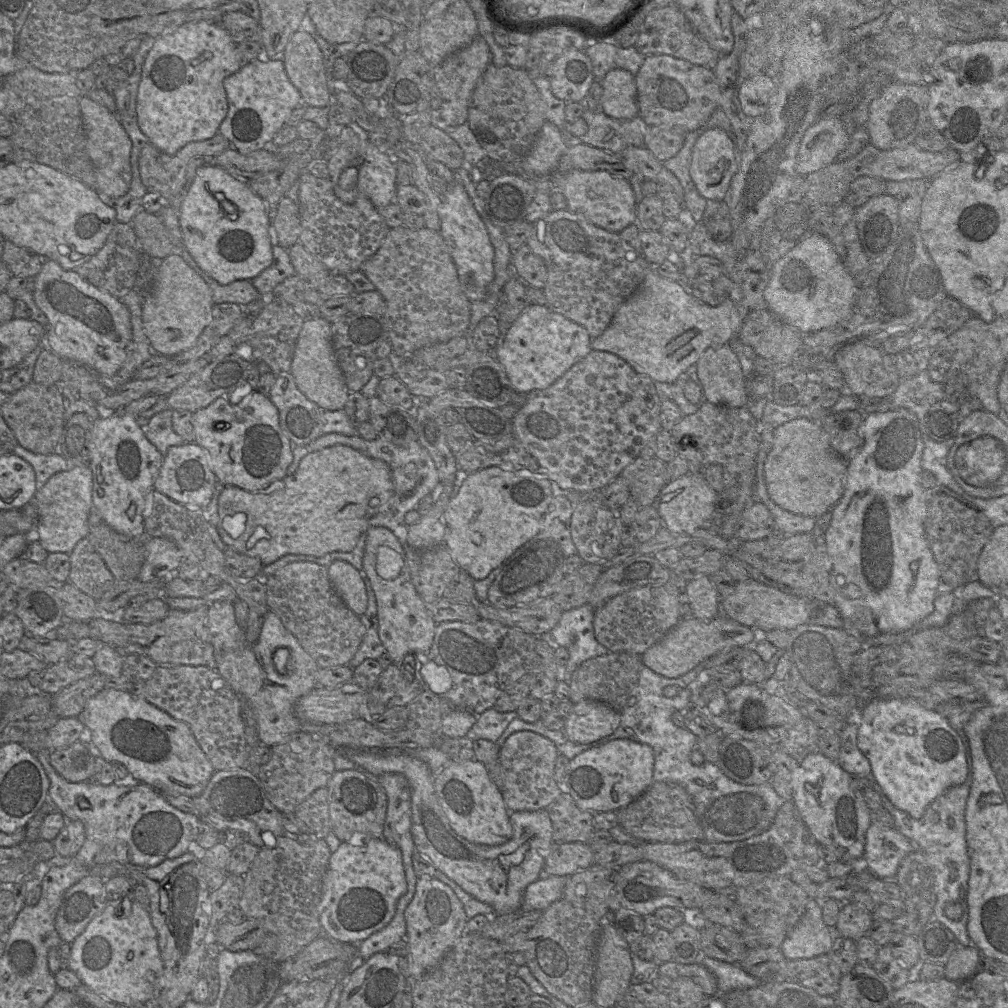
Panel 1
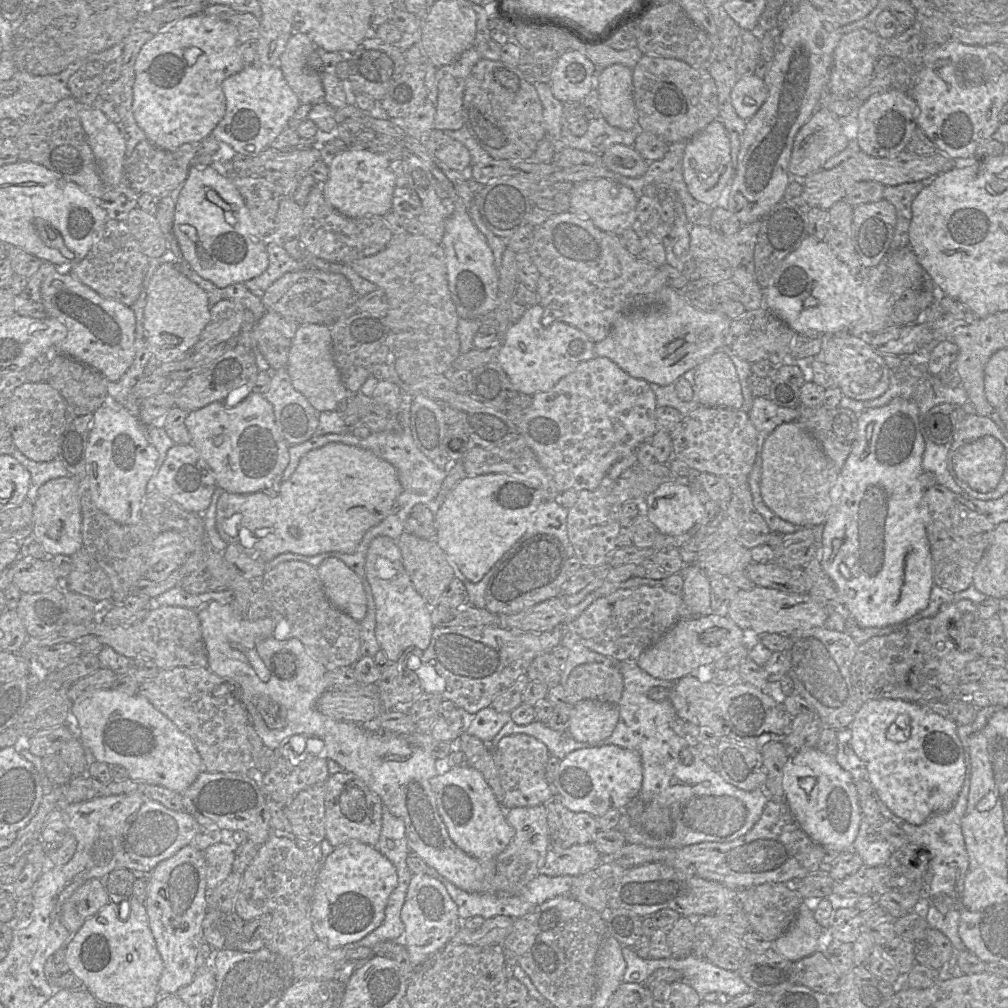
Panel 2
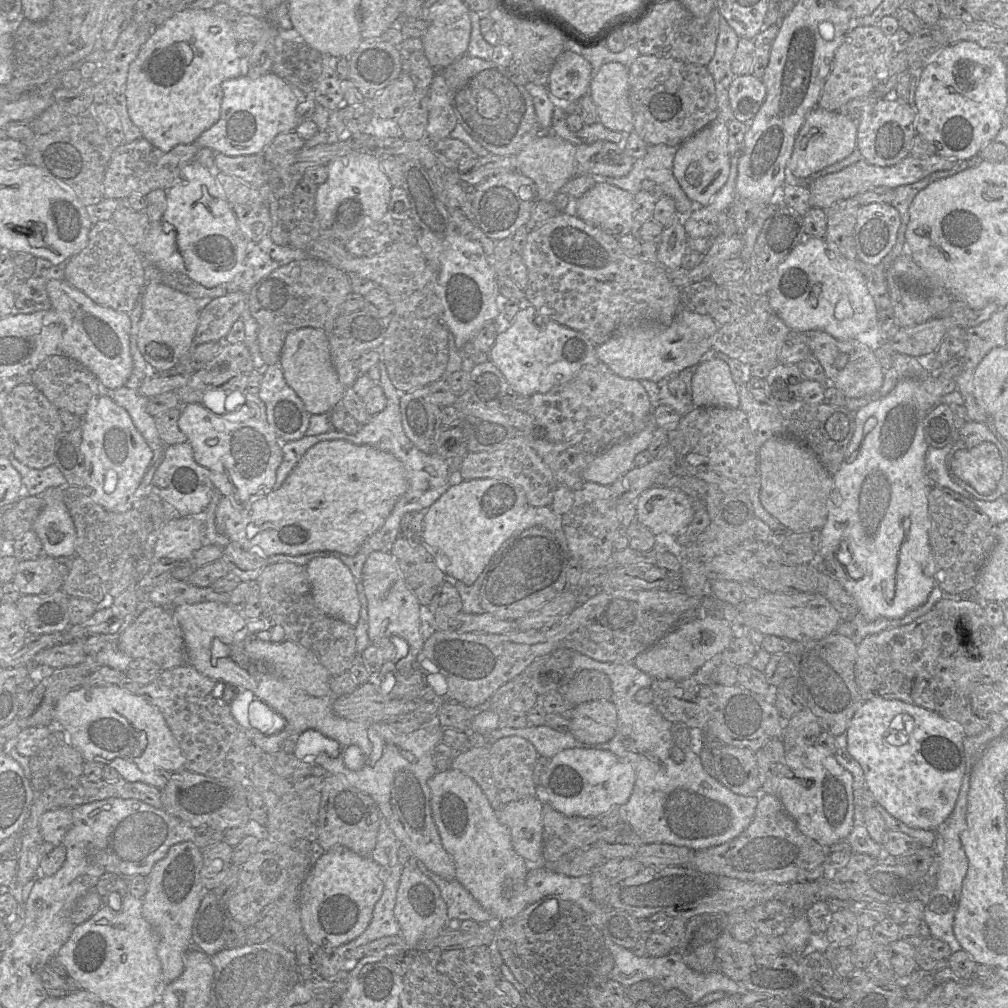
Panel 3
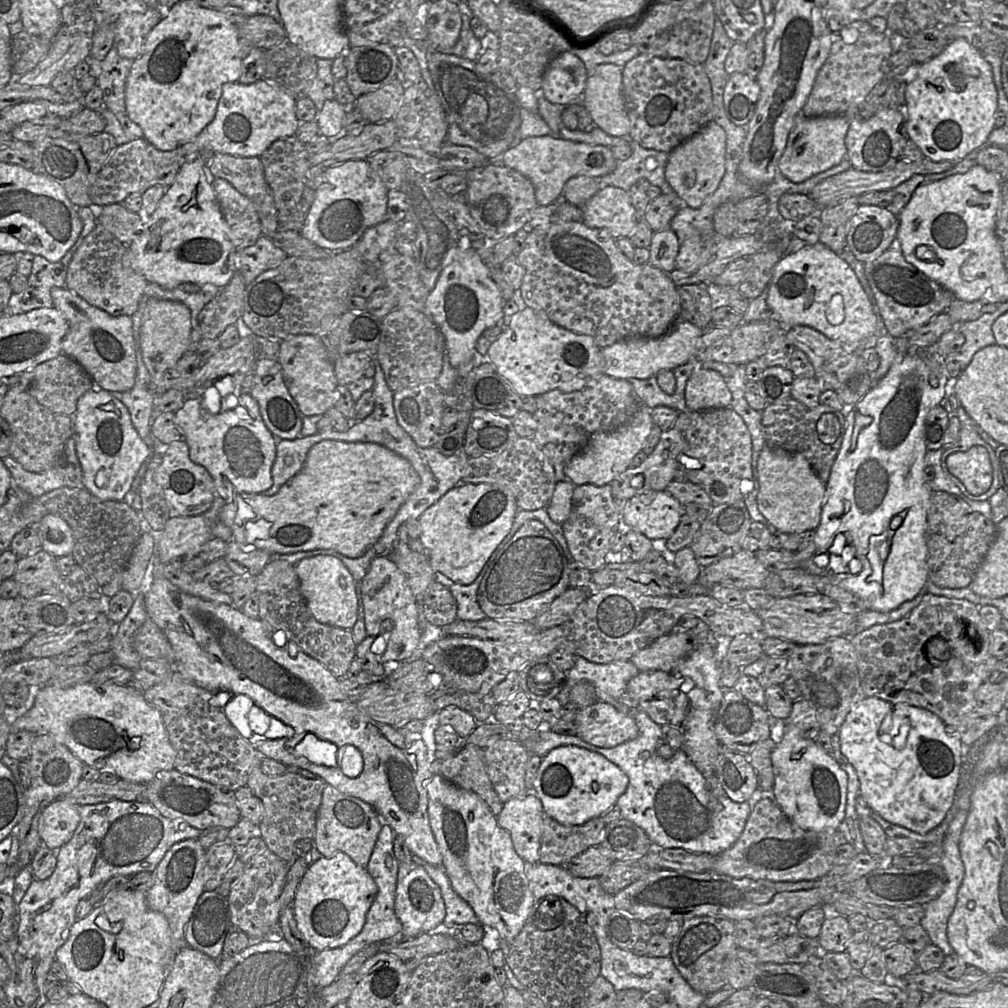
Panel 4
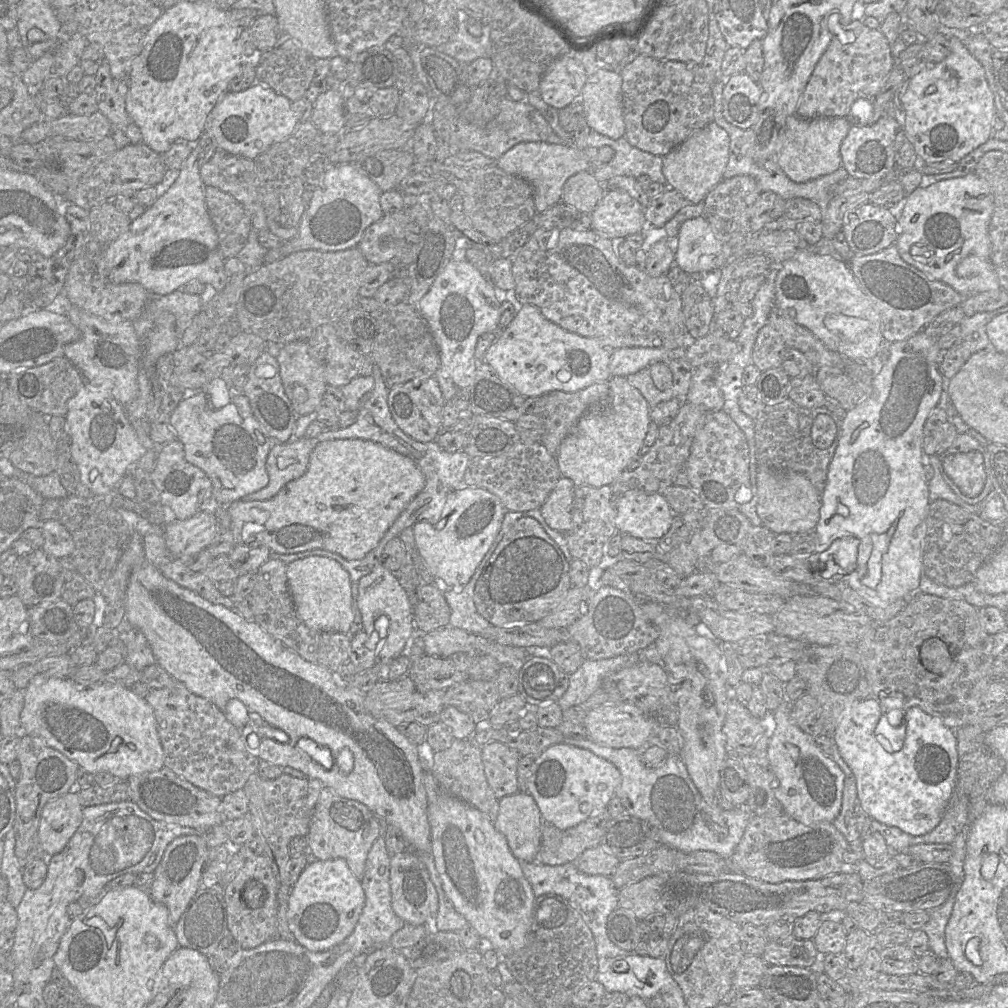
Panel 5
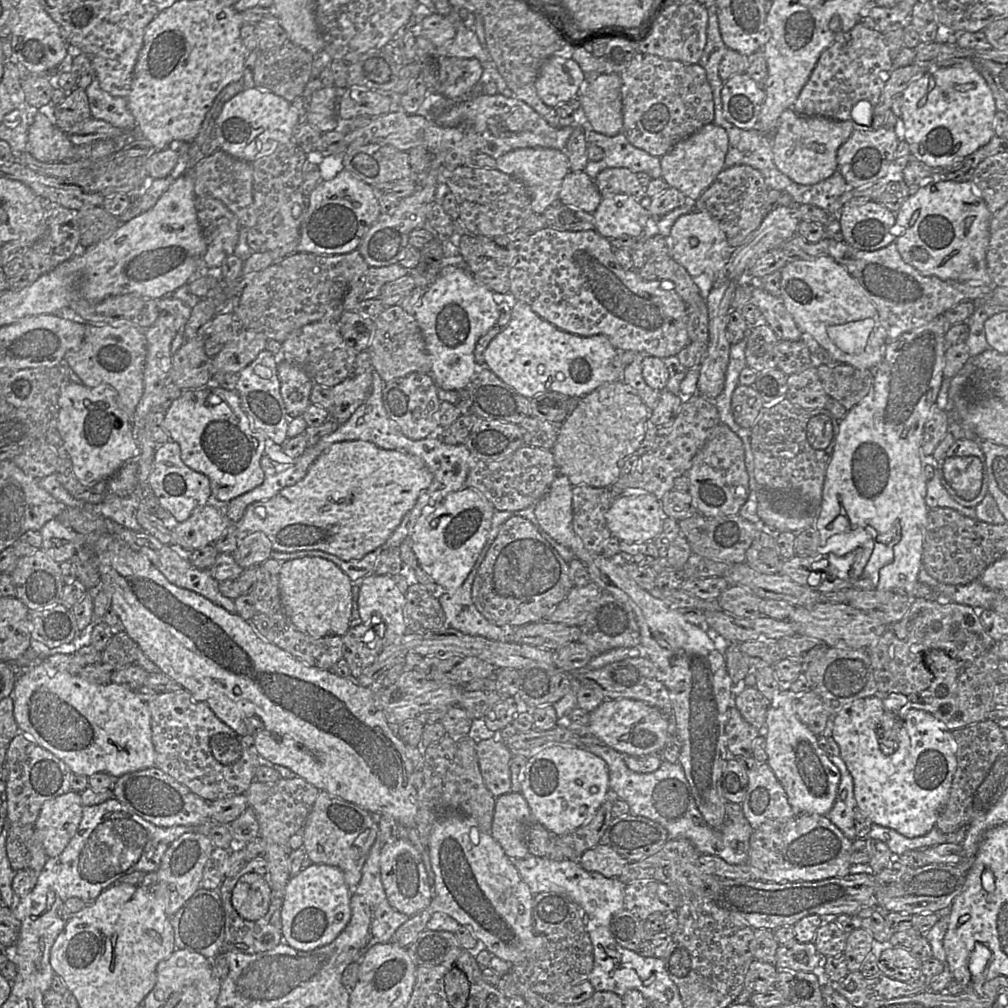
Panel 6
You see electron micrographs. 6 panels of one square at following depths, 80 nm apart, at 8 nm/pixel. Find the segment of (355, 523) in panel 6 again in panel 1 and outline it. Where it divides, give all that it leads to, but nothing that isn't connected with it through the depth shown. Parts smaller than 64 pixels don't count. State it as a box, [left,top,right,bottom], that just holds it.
[217,437,393,566]

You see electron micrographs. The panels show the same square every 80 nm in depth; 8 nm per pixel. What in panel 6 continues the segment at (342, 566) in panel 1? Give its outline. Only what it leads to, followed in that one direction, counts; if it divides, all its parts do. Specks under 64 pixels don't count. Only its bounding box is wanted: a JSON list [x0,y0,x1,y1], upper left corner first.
[279,557,353,637]

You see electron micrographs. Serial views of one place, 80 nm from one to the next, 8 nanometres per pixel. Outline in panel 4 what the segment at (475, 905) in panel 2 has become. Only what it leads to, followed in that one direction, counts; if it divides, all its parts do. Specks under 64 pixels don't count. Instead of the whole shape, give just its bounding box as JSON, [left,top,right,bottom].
[412,854,478,927]

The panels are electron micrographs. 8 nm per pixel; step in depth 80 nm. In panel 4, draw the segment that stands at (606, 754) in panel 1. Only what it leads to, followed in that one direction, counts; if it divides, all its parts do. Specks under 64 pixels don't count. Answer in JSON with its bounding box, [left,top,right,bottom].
[532,745,628,825]

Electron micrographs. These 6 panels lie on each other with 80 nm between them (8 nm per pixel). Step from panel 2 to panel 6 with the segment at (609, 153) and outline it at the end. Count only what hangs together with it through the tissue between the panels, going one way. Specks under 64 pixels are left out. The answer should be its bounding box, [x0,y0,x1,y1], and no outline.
[496,147,570,214]

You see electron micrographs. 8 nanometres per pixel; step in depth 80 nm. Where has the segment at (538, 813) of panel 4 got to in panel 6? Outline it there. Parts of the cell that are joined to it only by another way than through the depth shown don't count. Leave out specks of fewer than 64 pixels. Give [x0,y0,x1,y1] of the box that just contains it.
[491,793,534,860]

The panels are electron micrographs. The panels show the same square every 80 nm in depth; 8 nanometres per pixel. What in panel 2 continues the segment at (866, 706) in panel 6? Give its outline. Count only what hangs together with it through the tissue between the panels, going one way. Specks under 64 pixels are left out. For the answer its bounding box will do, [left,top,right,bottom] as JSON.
[850,698,966,825]

